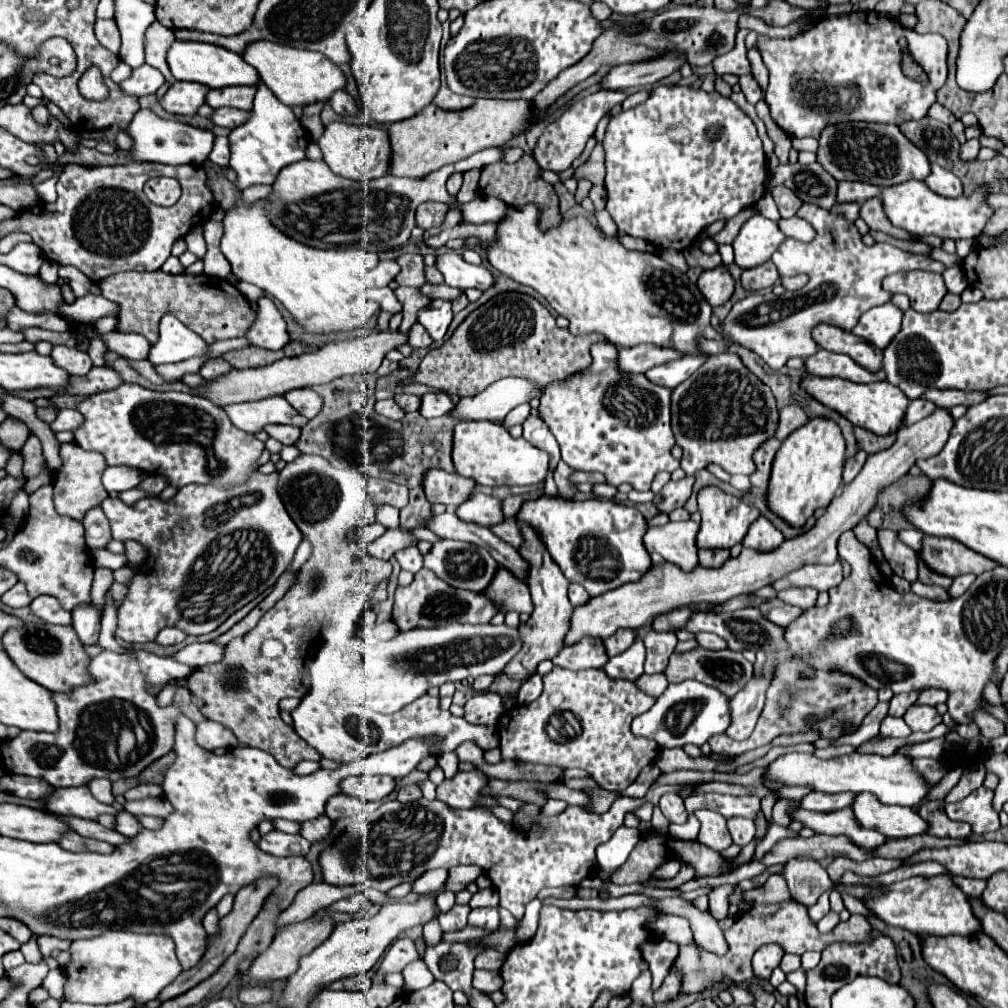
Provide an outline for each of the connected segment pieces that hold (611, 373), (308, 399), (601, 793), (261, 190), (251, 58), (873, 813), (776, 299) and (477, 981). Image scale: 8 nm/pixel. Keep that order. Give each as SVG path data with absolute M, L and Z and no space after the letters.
M595 342L593 364L561 386L551 384L541 396L539 416L557 438L561 458L573 470L601 472L611 486L627 482L633 490L647 492L657 472L679 468L679 460L671 456L675 444L669 414L671 390L651 384L643 374L621 374L615 370L615 356L613 344Z
M301 388L301 390L291 390L285 394L285 398L291 402L291 406L301 412L307 418L313 418L319 414L321 406L323 406L323 398L311 390L311 388Z
M593 788L593 790L587 790L587 792L589 792L589 794L591 794L591 798L593 798L591 812L595 812L595 814L605 812L605 810L611 806L611 802L615 802L615 800L617 800L617 796L621 794L621 792L605 790L605 788Z
M249 186L243 190L239 202L255 202L259 198L267 198L269 190L271 190L271 186Z
M253 42L249 50L243 52L243 60L249 62L253 68L257 68L261 82L269 86L269 90L287 106L307 106L315 102L327 102L333 92L345 90L347 78L345 72L335 64L329 62L323 54L279 46L273 42Z
M855 794L851 810L861 826L873 828L887 838L909 838L923 834L927 828L917 810L881 804L877 798L873 798L873 794Z
M805 204L797 212L797 216L805 218L813 224L817 236L813 242L785 240L779 250L773 254L773 264L781 270L783 276L793 276L805 272L809 282L797 292L785 292L783 296L775 294L751 294L739 300L725 322L721 324L721 334L725 340L699 340L699 346L707 354L727 350L727 338L739 342L745 348L751 348L759 354L769 368L779 370L785 366L787 358L801 356L807 358L817 352L817 342L813 342L813 326L823 322L839 326L843 330L853 330L859 316L879 304L889 302L889 292L881 288L885 276L895 272L924 270L942 274L945 266L925 254L903 252L891 244L873 244L865 246L861 242L861 234L857 228L847 222L843 216L835 216L829 210L823 210L815 204Z
M475 969L472 984L477 990L483 990L483 992L489 992L489 994L491 994L493 990L502 988L503 979L499 971L494 972L490 970Z

